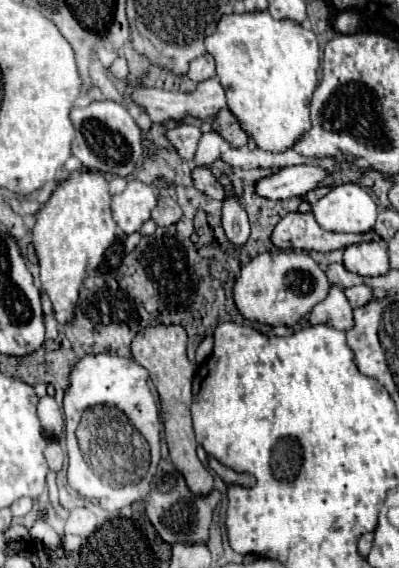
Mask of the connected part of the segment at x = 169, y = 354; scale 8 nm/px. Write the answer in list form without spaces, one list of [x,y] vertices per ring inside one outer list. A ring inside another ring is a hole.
[[[152,325],[142,329],[132,341],[132,357],[142,367],[150,371],[150,379],[160,395],[160,411],[166,427],[166,443],[170,449],[170,459],[174,467],[184,475],[190,489],[198,495],[206,495],[214,487],[214,479],[208,469],[200,463],[196,455],[196,439],[192,431],[192,375],[196,371],[196,363],[190,363],[186,357],[186,331],[182,325]]]

